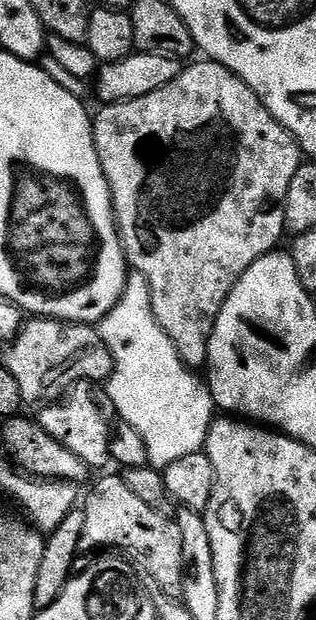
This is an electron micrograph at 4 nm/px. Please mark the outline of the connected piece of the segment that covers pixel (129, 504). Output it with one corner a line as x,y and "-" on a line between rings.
115,475
115,477
100,478
99,481
95,483
94,490
92,490
87,497
85,494
84,508
82,511
84,513
84,529
83,534
80,535
79,554
84,555
84,553
90,553
93,549
102,549
98,551
121,551
123,554
131,553
131,555
126,555
133,558
139,566
142,564
143,567
146,568
147,575
158,584
158,589
163,593
163,598
181,598
182,568
180,567
180,527
173,516
161,513
160,511
152,511
152,507
147,507
139,497
132,495
132,491
128,491
128,487
123,483
121,476
118,475

